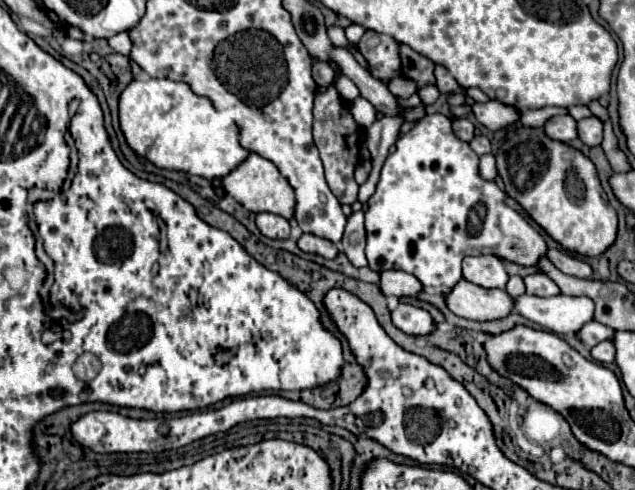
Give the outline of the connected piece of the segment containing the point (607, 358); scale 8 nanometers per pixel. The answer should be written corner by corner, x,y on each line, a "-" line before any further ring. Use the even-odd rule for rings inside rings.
602,341
596,347
592,347
592,357
600,363
612,363
616,357
616,347
612,341

